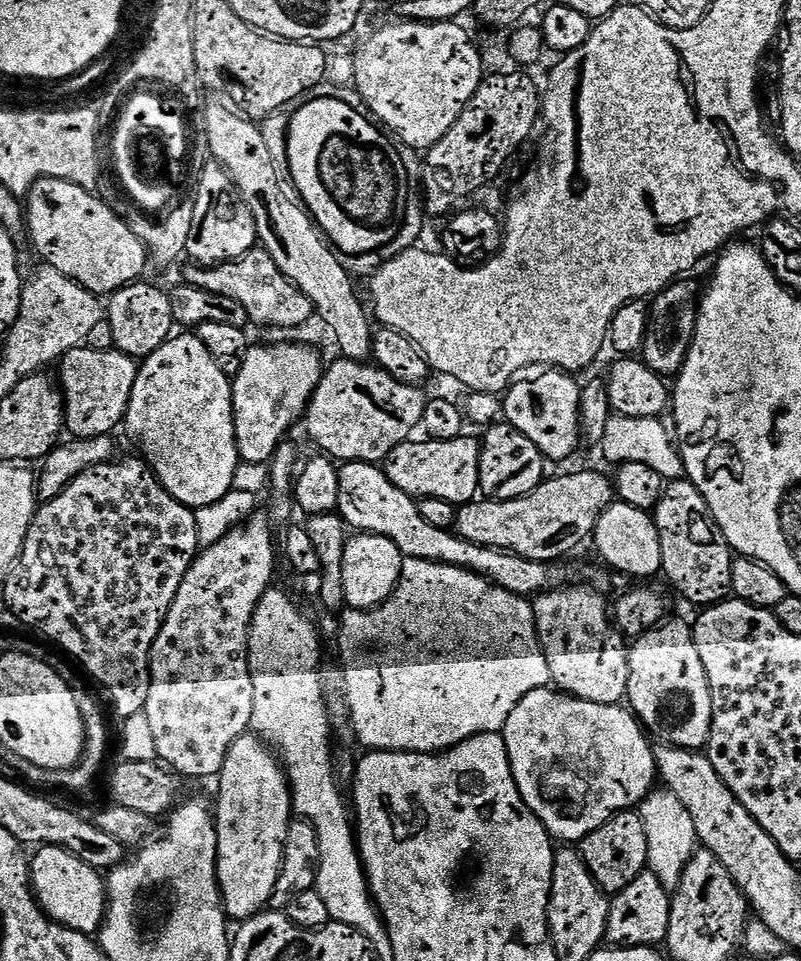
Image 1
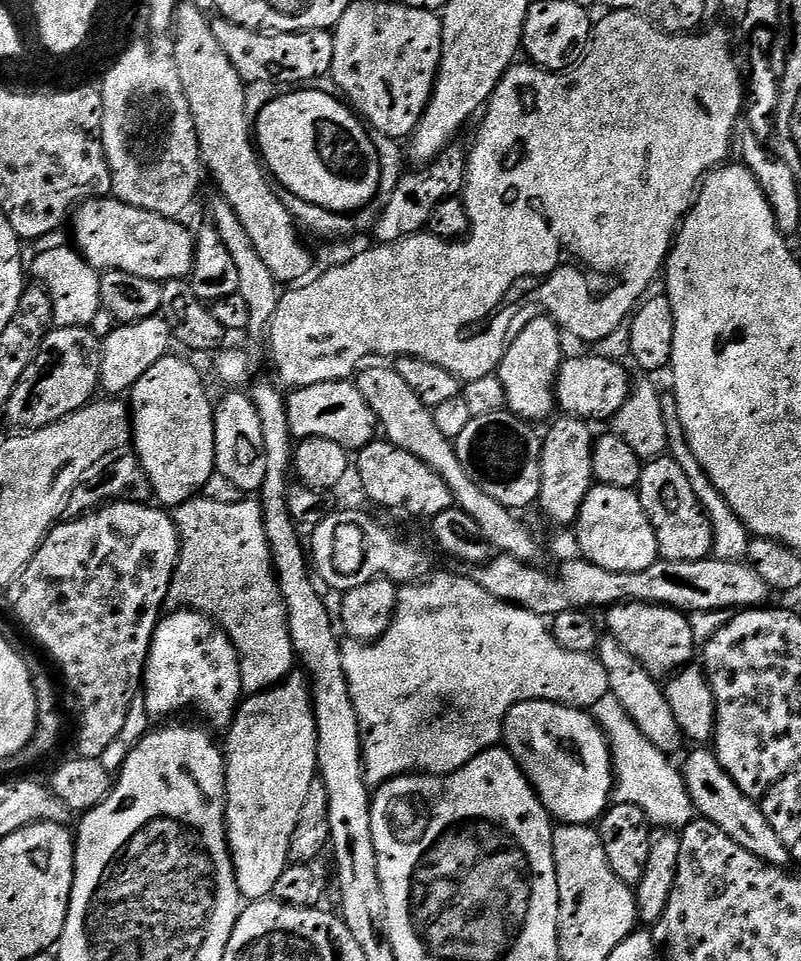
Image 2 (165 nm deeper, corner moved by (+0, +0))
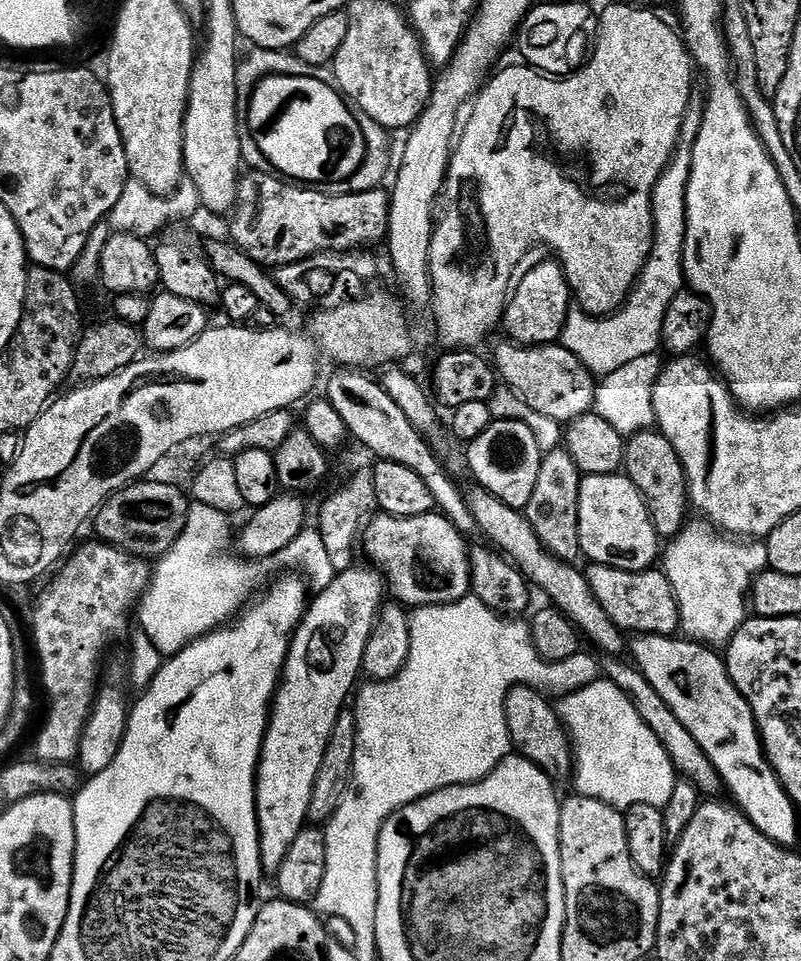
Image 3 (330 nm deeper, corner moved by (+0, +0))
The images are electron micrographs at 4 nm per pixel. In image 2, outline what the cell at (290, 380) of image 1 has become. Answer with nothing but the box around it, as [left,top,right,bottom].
[215,390,266,493]

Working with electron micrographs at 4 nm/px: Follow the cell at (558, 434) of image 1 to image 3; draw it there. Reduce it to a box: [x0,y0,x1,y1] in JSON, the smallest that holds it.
[502,259,570,346]

